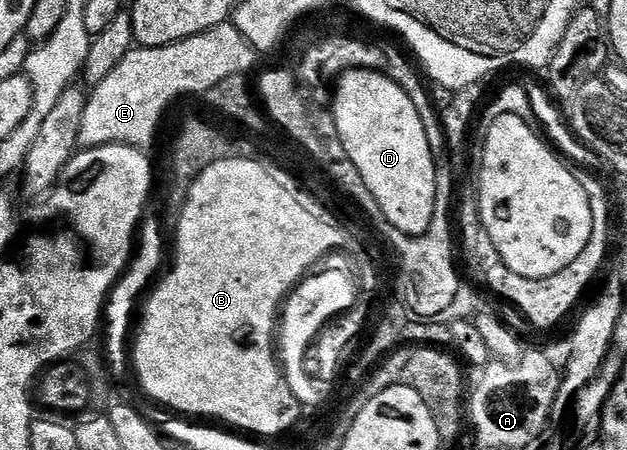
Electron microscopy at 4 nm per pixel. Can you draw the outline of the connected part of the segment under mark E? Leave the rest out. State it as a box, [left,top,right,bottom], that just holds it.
[79,25,257,149]

